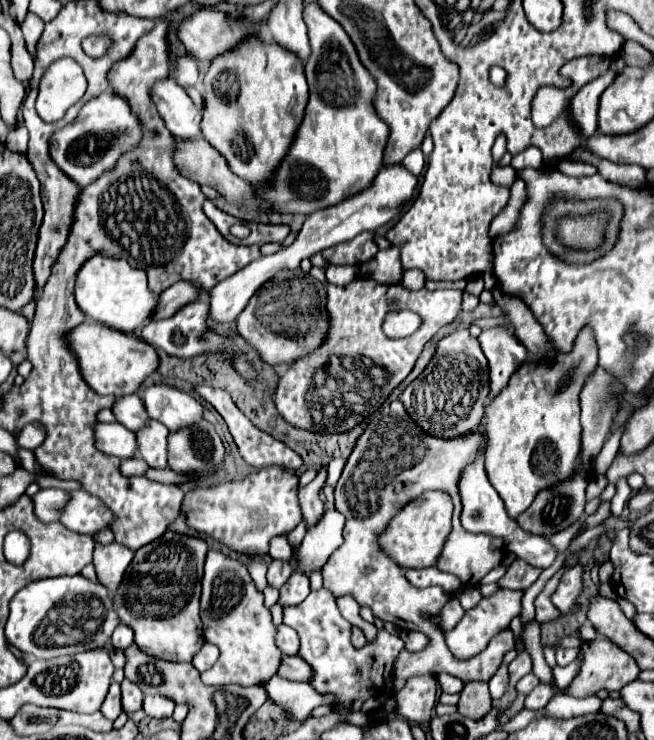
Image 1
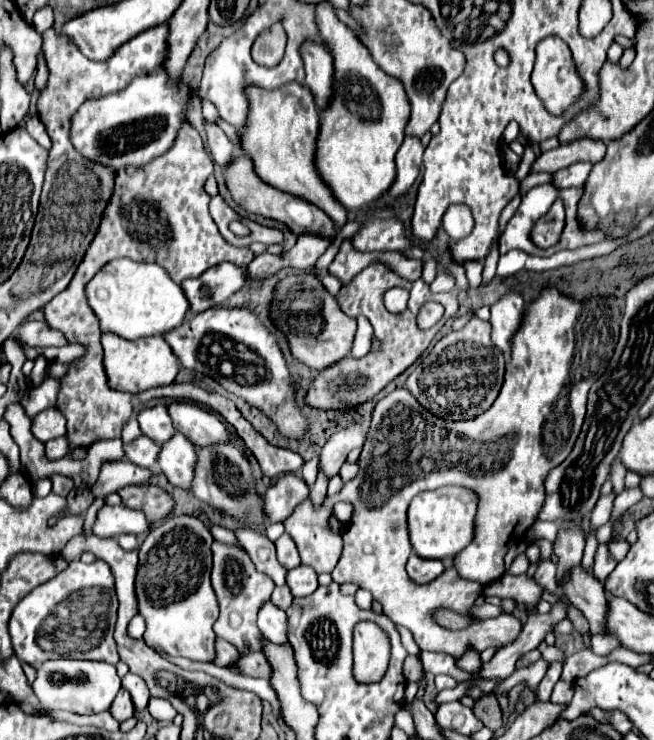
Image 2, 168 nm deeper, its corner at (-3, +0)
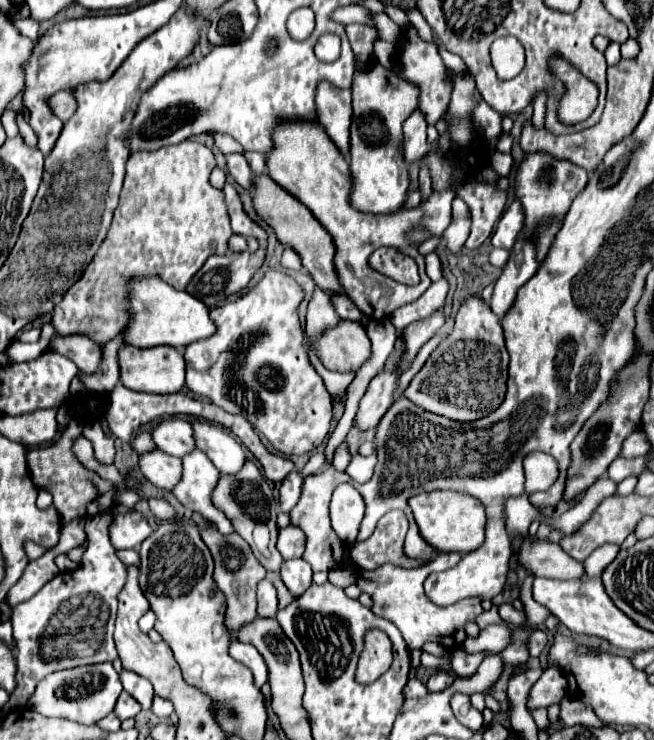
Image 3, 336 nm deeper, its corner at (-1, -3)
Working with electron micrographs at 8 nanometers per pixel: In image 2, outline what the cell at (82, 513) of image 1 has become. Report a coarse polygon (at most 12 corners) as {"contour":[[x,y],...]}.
{"contour":[[104,505],[96,513],[92,533],[116,537],[146,533],[142,511]]}

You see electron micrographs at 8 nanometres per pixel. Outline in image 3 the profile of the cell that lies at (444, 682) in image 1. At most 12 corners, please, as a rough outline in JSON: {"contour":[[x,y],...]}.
{"contour":[[438,670],[428,678],[428,692],[442,692],[456,680],[454,674]]}

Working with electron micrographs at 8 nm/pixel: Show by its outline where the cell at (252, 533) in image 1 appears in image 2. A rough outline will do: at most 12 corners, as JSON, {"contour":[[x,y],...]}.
{"contour":[[294,473],[268,485],[262,501],[270,523],[282,523],[308,499],[308,485]]}

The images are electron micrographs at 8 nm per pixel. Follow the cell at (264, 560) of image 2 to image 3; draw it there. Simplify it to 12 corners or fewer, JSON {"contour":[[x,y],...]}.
{"contour":[[202,450],[184,456],[174,496],[212,520],[222,534],[230,520],[212,504],[220,472]]}

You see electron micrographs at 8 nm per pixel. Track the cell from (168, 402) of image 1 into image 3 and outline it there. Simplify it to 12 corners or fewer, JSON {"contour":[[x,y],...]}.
{"contour":[[192,420],[196,446],[222,474],[244,466],[244,448],[228,430]]}

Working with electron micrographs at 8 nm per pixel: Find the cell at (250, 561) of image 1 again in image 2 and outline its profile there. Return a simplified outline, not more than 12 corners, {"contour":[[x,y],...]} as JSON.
{"contour":[[213,525],[211,533],[216,541],[240,547],[233,531]]}

